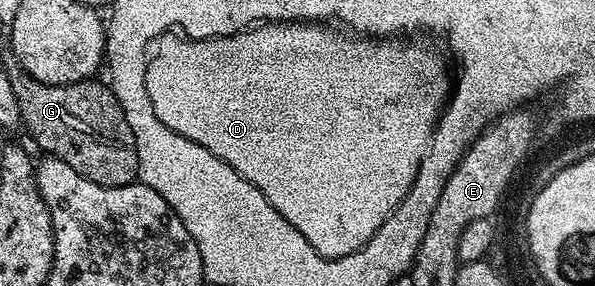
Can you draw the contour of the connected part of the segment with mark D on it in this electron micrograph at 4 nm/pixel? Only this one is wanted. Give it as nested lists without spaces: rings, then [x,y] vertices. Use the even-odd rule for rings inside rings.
[[[276,21],[258,23],[240,33],[215,37],[209,41],[191,39],[185,35],[163,35],[157,38],[158,50],[155,53],[153,50],[146,63],[148,99],[152,99],[152,111],[156,111],[156,119],[160,119],[162,128],[184,135],[187,142],[200,146],[203,151],[228,163],[228,167],[248,179],[248,183],[252,183],[252,187],[256,187],[264,199],[268,199],[268,203],[272,203],[272,207],[276,207],[276,211],[280,211],[280,215],[288,219],[288,223],[296,227],[300,235],[304,235],[307,246],[317,256],[328,258],[352,255],[358,249],[363,249],[368,239],[372,239],[375,231],[388,219],[391,211],[405,199],[416,179],[434,127],[452,93],[452,77],[446,74],[447,58],[442,58],[436,50],[417,45],[414,39],[407,40],[410,41],[407,45],[401,45],[398,39],[367,39],[362,35],[337,37],[330,29],[333,28],[322,23]]]

